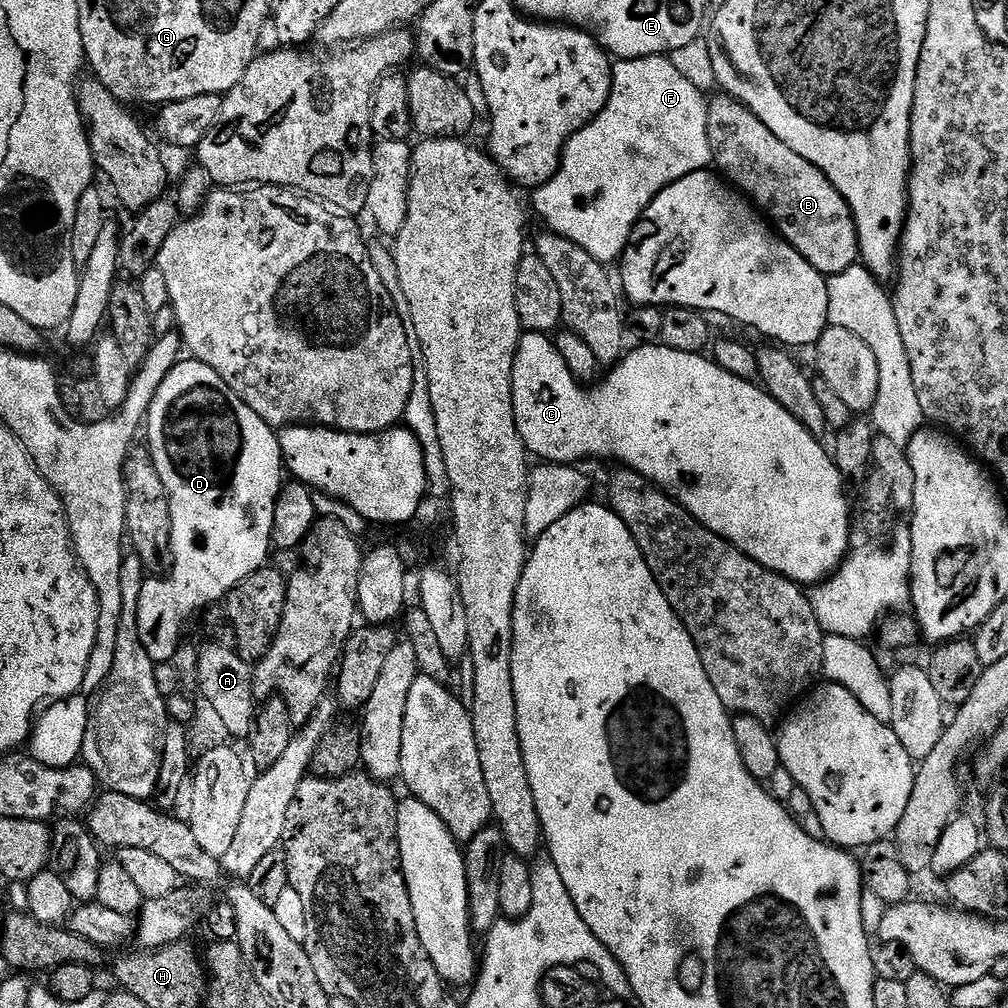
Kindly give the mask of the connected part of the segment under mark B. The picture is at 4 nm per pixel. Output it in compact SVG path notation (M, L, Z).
M719 95L708 100L708 137L723 179L739 189L814 270L826 278L850 270L860 260L860 243L846 198L818 166L806 162L802 154L794 154L746 105L733 96Z

